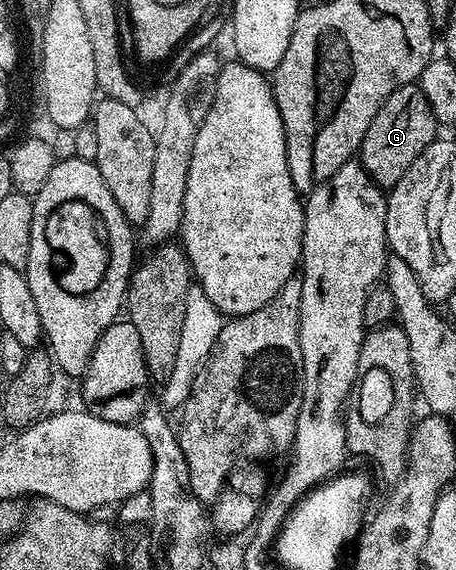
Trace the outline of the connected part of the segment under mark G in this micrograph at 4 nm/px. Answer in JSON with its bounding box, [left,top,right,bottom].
[358,85,437,188]

